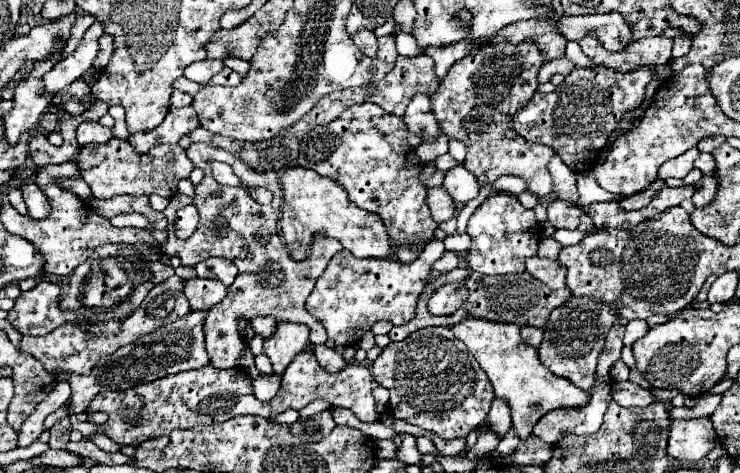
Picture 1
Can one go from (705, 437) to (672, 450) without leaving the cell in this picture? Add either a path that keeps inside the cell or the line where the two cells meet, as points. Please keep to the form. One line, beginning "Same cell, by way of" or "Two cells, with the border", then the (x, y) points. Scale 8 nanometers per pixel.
Same cell, by way of (692, 439)

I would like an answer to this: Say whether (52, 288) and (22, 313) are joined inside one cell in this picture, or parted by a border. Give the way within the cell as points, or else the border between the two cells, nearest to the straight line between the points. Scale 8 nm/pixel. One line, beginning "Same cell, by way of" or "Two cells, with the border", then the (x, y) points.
Same cell, by way of (36, 319), (22, 314)

